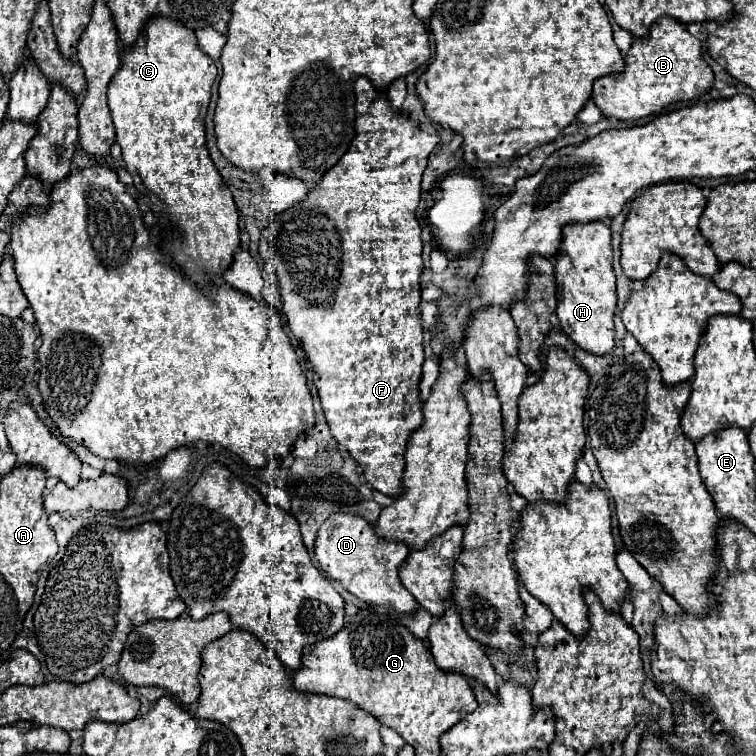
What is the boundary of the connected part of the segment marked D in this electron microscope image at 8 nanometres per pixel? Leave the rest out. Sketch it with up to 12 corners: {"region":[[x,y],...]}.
{"region":[[356,515],[328,517],[316,559],[360,601],[418,609],[400,583],[410,549]]}

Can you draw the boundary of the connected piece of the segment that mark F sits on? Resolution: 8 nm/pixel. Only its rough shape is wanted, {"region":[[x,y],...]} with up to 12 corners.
{"region":[[360,77],[356,141],[272,217],[328,427],[402,495],[436,133]]}

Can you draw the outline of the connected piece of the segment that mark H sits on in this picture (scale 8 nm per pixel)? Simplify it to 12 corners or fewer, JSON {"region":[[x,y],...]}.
{"region":[[606,223],[564,227],[560,329],[580,349],[616,347]]}

